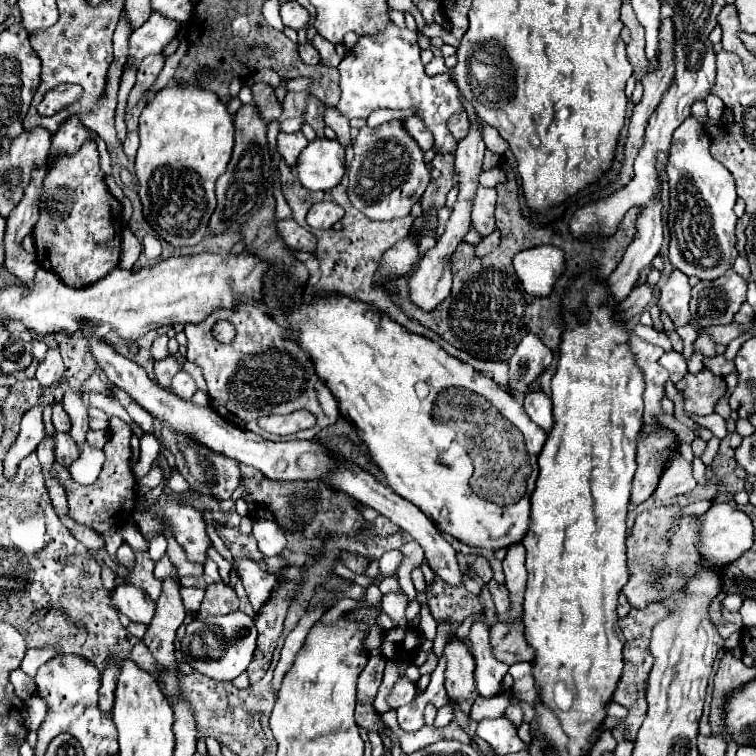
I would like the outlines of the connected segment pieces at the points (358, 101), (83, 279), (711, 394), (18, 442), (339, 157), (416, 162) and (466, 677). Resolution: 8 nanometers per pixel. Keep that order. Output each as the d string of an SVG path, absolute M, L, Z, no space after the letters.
M387 23L377 35L361 37L355 47L343 57L339 63L341 73L341 101L337 109L347 117L367 119L371 111L389 107L389 109L417 109L417 115L427 123L435 137L437 153L447 153L457 149L457 141L451 137L447 129L449 117L463 109L459 101L459 89L451 83L449 75L433 75L429 77L423 71L423 63L419 59L417 31L401 29L395 23Z
M93 141L83 143L71 157L55 159L45 175L39 221L33 227L37 261L43 269L57 273L69 287L95 283L119 265L121 203L107 191L103 177Z
M703 367L699 373L687 373L675 389L683 395L685 415L709 415L713 413L721 391L725 391L725 381Z
M35 405L33 409L29 409L23 419L21 419L21 431L15 439L15 443L11 445L11 449L5 455L3 461L3 477L5 479L13 479L17 475L17 467L19 463L37 449L37 445L41 443L41 439L45 437L43 433L43 419L41 419L43 407Z
M315 139L299 155L297 175L309 191L329 191L345 175L345 149L339 141Z
M401 119L383 123L375 129L363 127L353 139L353 163L349 167L349 199L353 207L361 213L367 213L373 221L397 219L409 215L411 207L419 203L425 193L431 175L423 161L423 151L415 139L405 131Z
M449 639L445 645L445 689L451 699L467 699L475 691L475 659L469 647L459 639Z

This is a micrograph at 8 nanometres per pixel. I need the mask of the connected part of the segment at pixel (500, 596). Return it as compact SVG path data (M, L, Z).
M491 579L487 583L489 591L491 591L491 597L495 601L495 609L499 615L505 615L509 611L509 593L507 593L507 587L505 585L499 585L495 579Z

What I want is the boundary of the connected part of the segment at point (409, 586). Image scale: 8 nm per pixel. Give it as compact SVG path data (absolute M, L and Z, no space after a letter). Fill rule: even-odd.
M409 541L409 543L405 543L403 547L399 547L399 551L403 553L403 559L401 559L401 563L397 565L397 575L399 575L399 579L403 581L403 591L407 593L407 599L409 599L409 601L415 601L417 593L415 593L413 583L411 583L411 571L417 569L417 567L421 567L421 563L423 563L421 547L419 547L417 541Z

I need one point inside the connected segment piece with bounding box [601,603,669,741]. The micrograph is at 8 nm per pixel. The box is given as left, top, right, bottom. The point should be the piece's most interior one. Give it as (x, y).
(637, 626)

